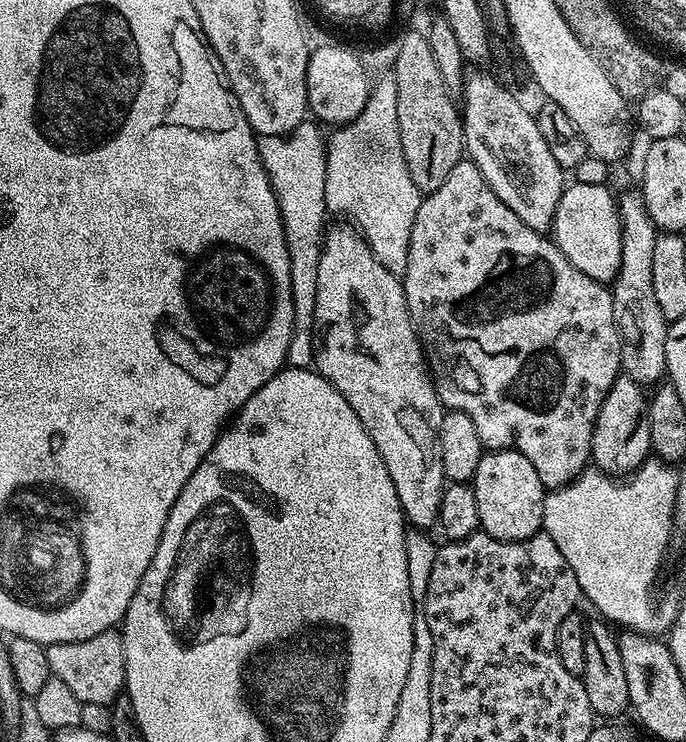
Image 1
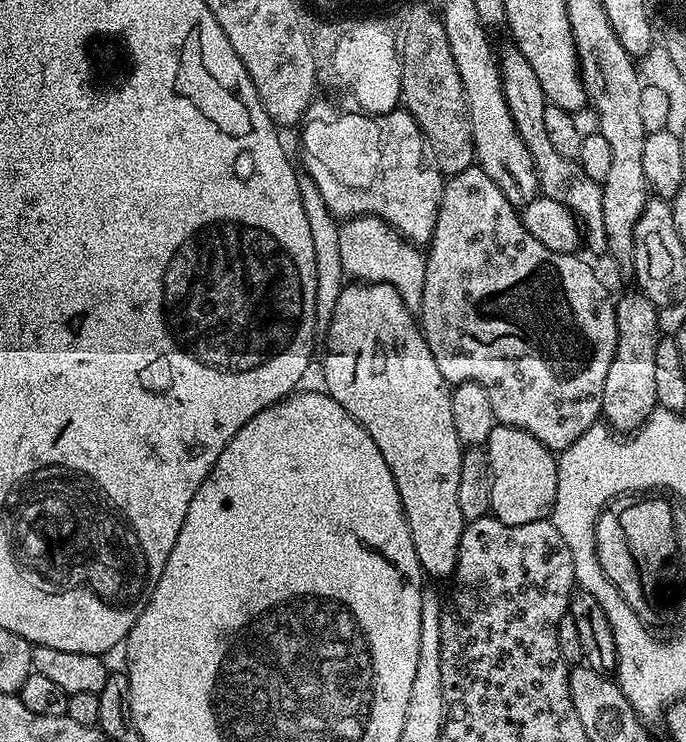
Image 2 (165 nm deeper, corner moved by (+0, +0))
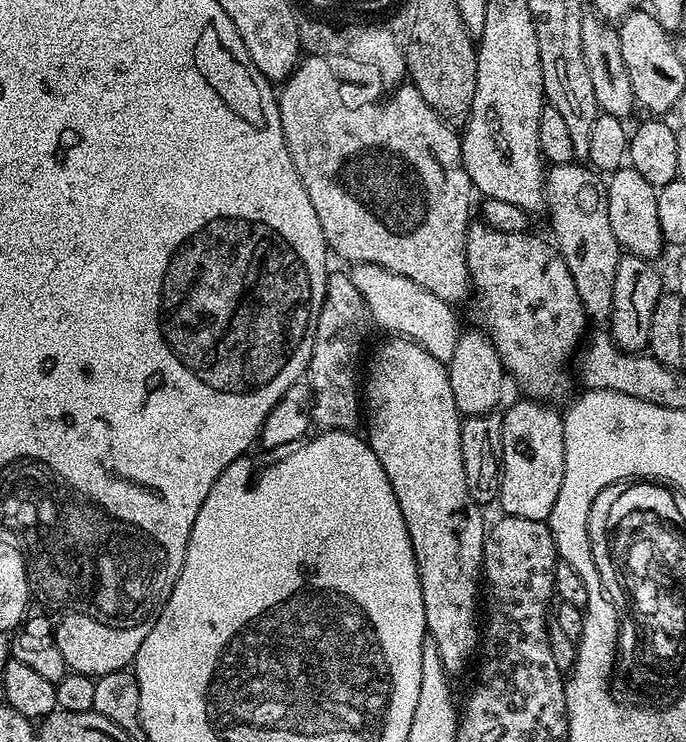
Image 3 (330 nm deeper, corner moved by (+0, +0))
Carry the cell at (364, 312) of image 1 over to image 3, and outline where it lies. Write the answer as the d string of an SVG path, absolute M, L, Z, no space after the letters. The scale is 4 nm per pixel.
M388 338L376 352L372 365L367 365L366 379L362 384L362 396L366 401L368 445L378 454L390 486L394 486L394 498L402 510L406 530L410 534L410 546L418 566L418 578L422 586L422 606L426 610L427 635L438 646L438 658L450 674L460 672L477 655L482 635L478 627L478 597L482 592L484 567L484 534L486 523L481 505L470 498L466 490L466 470L462 466L462 442L460 426L462 417L454 402L454 390L450 390L450 378L445 361L426 354L422 346L413 340Z

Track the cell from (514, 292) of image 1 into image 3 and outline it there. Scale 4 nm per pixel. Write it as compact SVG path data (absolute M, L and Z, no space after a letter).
M482 222L469 223L466 242L468 277L472 279L474 300L476 296L479 327L492 339L507 375L516 379L525 397L556 402L552 400L560 400L568 392L568 363L571 360L573 363L585 339L584 327L590 324L590 317L584 311L578 286L574 286L574 278L570 278L570 270L559 251L547 239L544 241L542 237L532 235L531 231L502 234L502 230L488 228Z

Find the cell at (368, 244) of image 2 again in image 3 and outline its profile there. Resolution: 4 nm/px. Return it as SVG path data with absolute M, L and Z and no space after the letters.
M352 264L350 275L354 286L358 286L358 294L368 307L369 317L380 328L396 338L413 340L426 354L447 362L454 358L454 346L458 342L462 325L456 321L457 309L447 304L438 294L430 294L430 290L422 290L418 282L410 282L402 274L394 274L377 264Z

